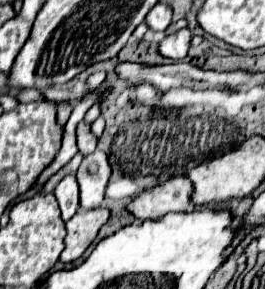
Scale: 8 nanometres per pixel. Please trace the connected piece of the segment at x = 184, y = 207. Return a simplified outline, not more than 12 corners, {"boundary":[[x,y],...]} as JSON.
{"boundary":[[186,177],[144,189],[126,205],[136,219],[192,209]]}

